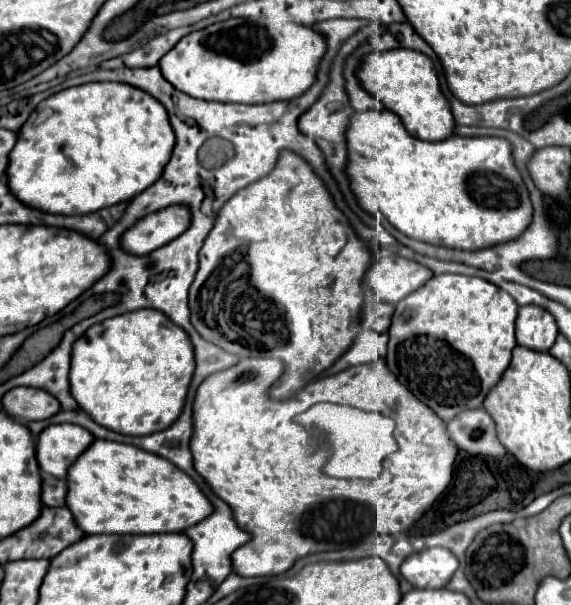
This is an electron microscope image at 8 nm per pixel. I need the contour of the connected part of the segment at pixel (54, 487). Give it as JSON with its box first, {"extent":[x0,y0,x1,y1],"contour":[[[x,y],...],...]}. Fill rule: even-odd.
{"extent":[41,475,67,507],"contour":[[[45,475],[41,481],[41,501],[43,505],[53,505],[61,507],[65,505],[65,495],[67,495],[67,483],[63,479],[55,479]]]}

